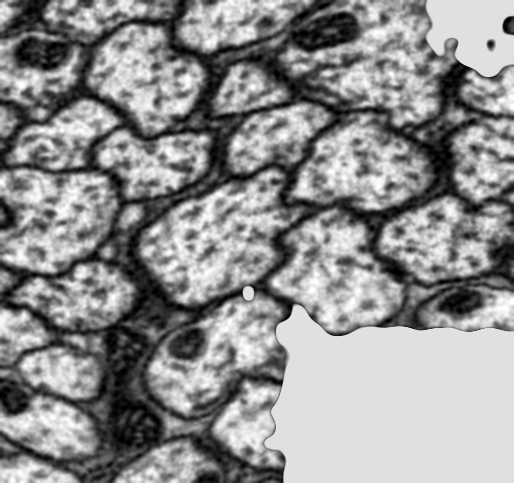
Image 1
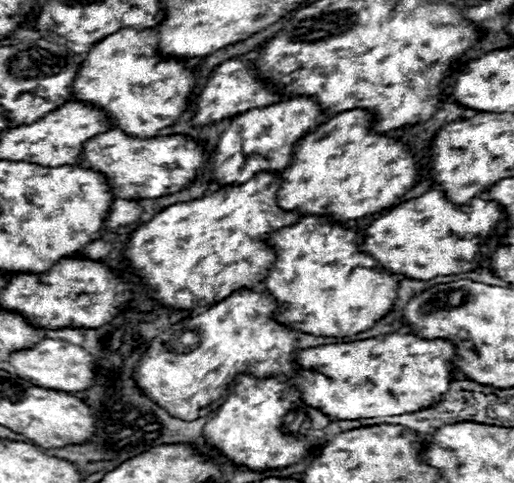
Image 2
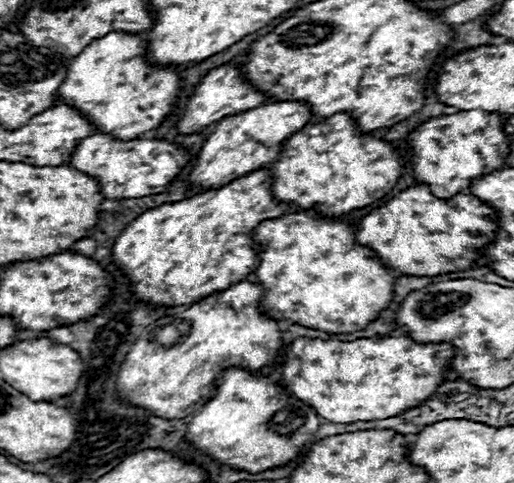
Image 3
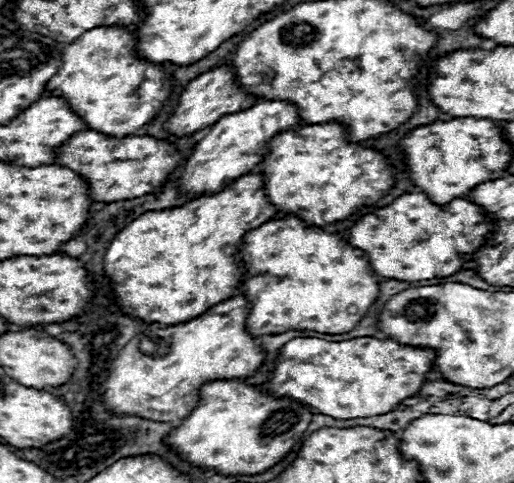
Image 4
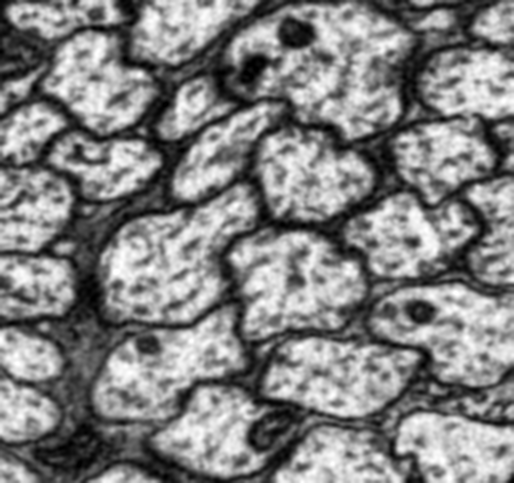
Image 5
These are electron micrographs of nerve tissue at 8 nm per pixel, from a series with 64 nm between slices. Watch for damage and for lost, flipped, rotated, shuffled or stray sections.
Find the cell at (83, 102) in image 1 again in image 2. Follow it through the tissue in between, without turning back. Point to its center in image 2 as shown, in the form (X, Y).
(56, 141)

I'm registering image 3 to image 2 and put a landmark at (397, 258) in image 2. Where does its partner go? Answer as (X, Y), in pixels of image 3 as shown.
(402, 253)

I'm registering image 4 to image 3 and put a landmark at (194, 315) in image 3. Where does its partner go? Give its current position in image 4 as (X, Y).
(188, 330)

